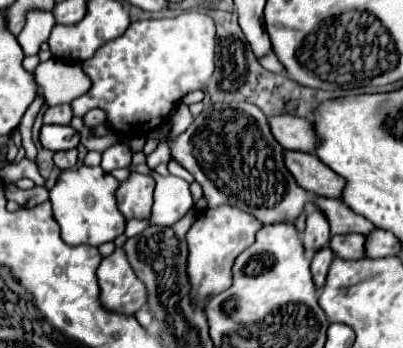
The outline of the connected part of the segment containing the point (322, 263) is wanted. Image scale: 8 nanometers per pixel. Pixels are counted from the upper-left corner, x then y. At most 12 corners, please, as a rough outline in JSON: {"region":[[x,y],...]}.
{"region":[[320,249],[310,263],[316,289],[324,285],[334,255]]}

